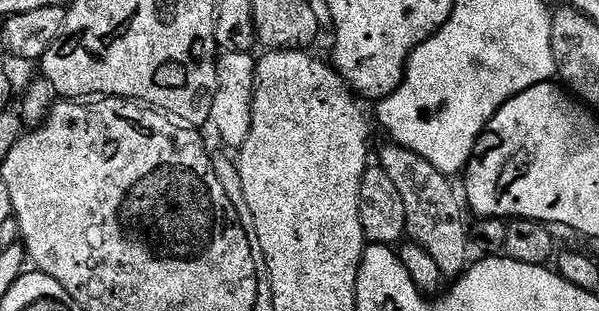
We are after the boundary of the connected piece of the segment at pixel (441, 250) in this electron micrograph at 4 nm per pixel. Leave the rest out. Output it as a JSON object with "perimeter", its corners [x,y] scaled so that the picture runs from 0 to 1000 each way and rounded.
{"perimeter":[[[648,457],[636,482],[631,537],[651,559],[664,624],[671,624],[671,662],[678,662],[679,756],[686,781],[705,791],[705,804],[725,830],[736,891],[770,884],[785,849],[785,720],[775,711],[778,669],[765,617],[761,633],[755,608],[756,582],[725,547],[725,534],[718,534],[705,495],[691,495],[691,482],[659,457]]]}

